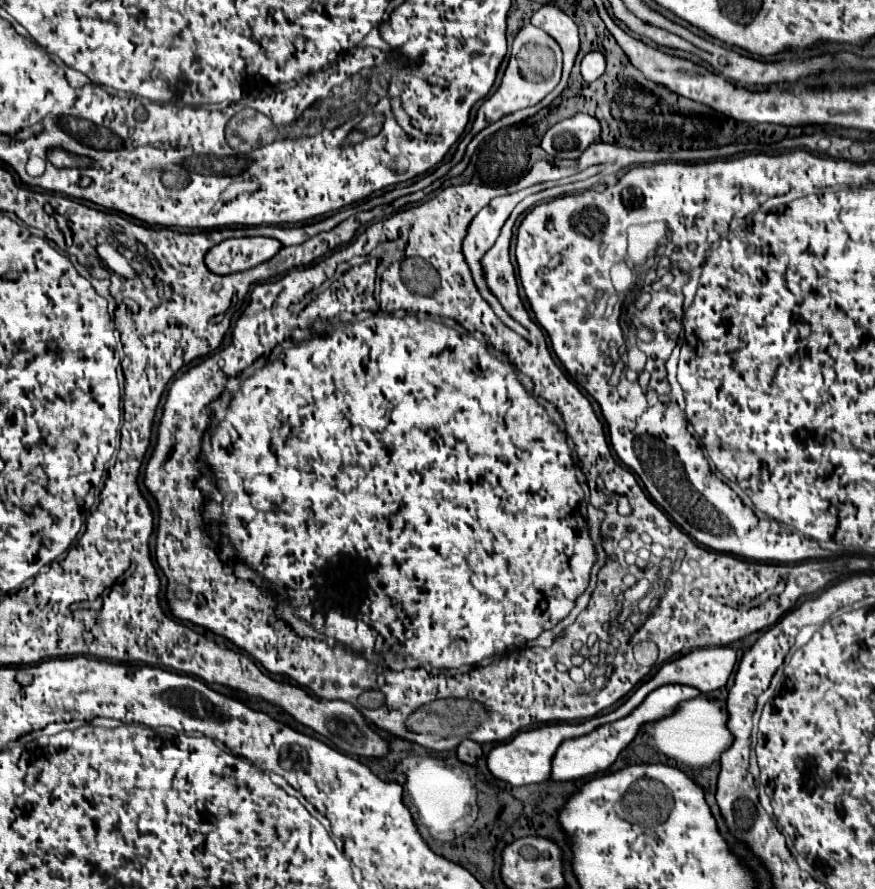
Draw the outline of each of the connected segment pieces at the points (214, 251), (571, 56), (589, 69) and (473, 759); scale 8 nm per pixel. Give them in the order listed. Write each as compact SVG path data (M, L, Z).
M228 238L206 252L204 264L214 274L242 272L270 260L280 248L272 238Z
M546 4L538 12L534 12L532 24L536 28L544 30L548 36L552 36L560 44L560 48L564 52L562 76L568 80L570 70L576 60L576 54L578 54L578 26L576 26L576 22L570 16L566 16L564 12L560 12L558 6Z
M590 52L584 56L582 66L580 66L580 74L584 78L584 82L594 82L604 74L606 68L606 58L600 52Z
M462 740L456 746L456 756L464 764L476 764L478 758L482 756L482 746L476 744L476 742L472 742L472 740Z

